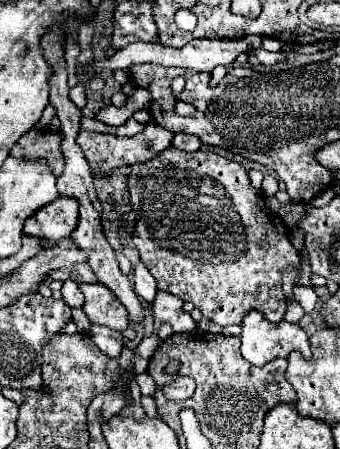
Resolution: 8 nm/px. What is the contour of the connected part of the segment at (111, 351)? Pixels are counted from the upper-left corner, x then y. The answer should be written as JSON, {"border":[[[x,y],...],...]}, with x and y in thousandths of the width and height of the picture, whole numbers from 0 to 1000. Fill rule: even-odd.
{"border":[[[271,726],[265,731],[265,753],[271,762],[294,775],[294,784],[306,784],[318,797],[347,797],[359,784],[359,744],[318,735],[312,726]]]}

